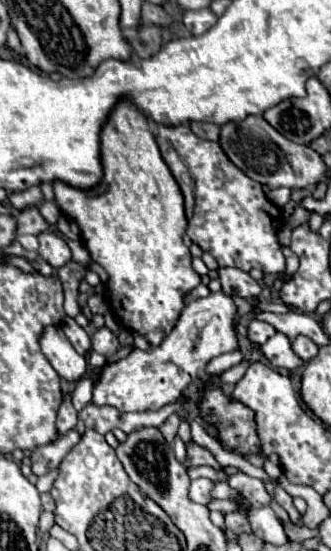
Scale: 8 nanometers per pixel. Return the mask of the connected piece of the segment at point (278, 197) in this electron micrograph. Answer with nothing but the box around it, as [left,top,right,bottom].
[267,188,291,206]

